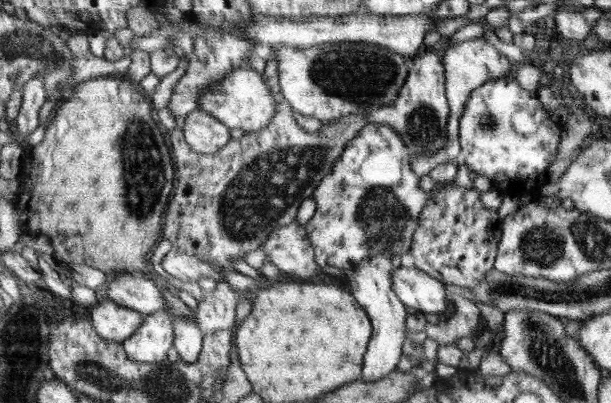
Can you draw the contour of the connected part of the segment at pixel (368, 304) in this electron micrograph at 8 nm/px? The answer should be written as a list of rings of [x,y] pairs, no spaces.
[[[382,251],[378,255],[368,257],[356,269],[345,273],[349,282],[349,291],[366,310],[373,324],[373,336],[364,357],[362,378],[364,382],[376,383],[391,375],[402,358],[402,344],[407,333],[422,332],[428,327],[429,322],[426,321],[424,312],[408,314],[406,305],[393,288],[393,272],[400,267],[402,267],[402,253]]]

